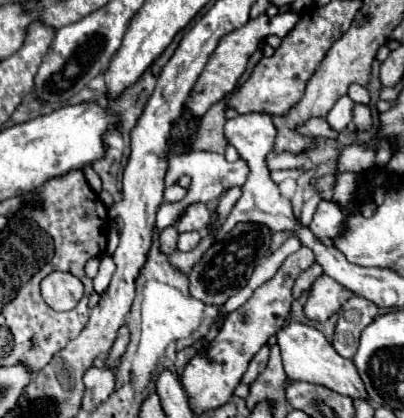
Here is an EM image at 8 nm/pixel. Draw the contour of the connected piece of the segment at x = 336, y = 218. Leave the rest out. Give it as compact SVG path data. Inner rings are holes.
M321 201L317 205L317 211L313 215L309 229L315 235L339 235L343 231L345 219L347 219L347 215L343 213L343 209L337 203Z

